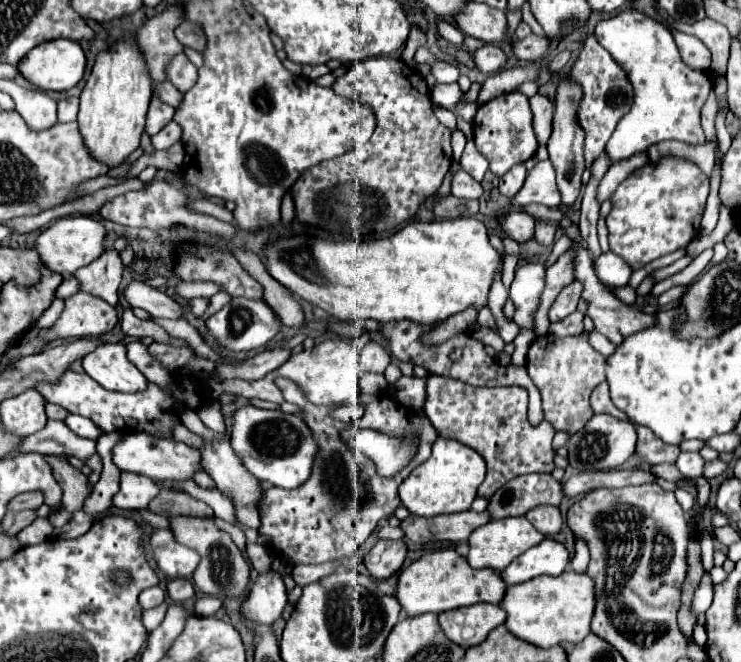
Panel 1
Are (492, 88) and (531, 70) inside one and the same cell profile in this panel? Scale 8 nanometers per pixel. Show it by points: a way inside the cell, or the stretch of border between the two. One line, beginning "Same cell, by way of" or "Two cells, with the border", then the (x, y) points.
Same cell, by way of (511, 80)

